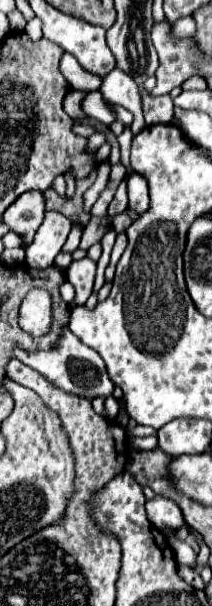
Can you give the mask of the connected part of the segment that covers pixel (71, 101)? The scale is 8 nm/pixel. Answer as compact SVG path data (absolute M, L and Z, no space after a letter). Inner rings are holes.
M72 90L66 98L64 98L64 110L72 116L72 118L86 118L84 110L82 110L82 100L84 100L86 92L78 92L78 90Z

